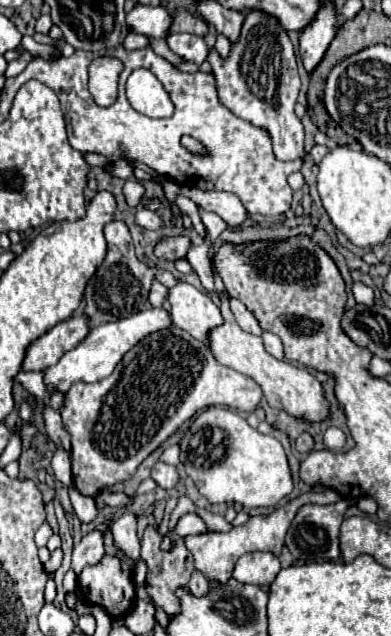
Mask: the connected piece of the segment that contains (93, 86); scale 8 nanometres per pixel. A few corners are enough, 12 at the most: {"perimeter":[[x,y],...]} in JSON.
{"perimeter":[[101,57],[89,67],[89,91],[97,105],[117,99],[123,65]]}

